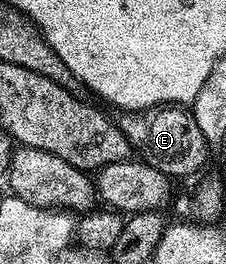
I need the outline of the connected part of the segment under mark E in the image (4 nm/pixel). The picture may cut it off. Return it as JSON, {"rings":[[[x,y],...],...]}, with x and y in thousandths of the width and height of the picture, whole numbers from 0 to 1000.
{"rings":[[[730,398],[646,417],[628,436],[544,436],[518,470],[562,515],[562,534],[588,553],[611,591],[650,625],[673,625],[712,648],[743,678],[827,670],[889,636],[916,602],[920,534],[858,458],[858,436],[823,409],[783,398]]]}

